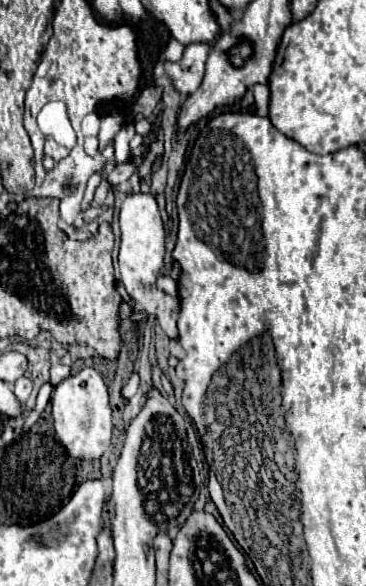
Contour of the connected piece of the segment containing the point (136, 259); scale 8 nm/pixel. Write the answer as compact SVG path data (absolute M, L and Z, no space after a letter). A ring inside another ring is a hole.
M132 194L124 198L120 206L120 230L122 230L122 238L120 238L118 260L120 260L122 284L134 302L132 320L140 324L148 316L156 316L162 330L170 338L178 338L178 328L176 328L176 320L180 314L178 298L166 296L156 288L156 280L164 266L166 234L152 194Z

